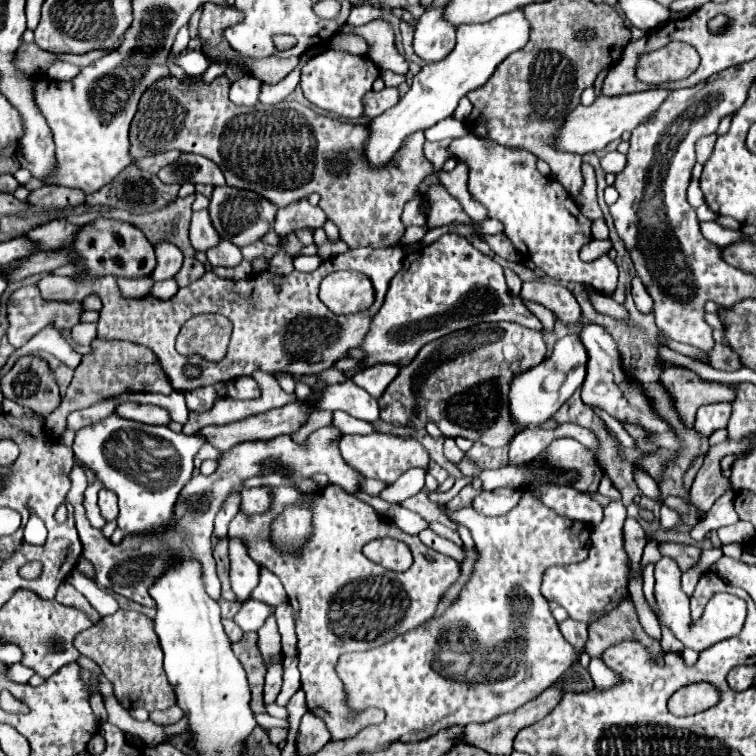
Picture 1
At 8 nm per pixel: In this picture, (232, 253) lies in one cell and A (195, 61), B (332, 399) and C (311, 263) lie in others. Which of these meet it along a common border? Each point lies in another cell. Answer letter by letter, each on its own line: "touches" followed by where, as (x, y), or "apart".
A: apart
B: apart
C: apart

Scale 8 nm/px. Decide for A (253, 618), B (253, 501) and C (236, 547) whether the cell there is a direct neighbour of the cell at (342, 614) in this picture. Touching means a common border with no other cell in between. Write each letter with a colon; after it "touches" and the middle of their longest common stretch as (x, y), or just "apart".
A: apart
B: touches (265, 512)
C: touches (246, 548)

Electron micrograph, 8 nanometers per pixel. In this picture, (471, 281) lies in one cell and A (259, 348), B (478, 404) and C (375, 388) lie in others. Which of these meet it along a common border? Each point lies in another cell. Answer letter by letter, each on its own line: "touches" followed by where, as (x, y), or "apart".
A: touches (383, 300)
B: touches (436, 339)
C: touches (382, 363)

